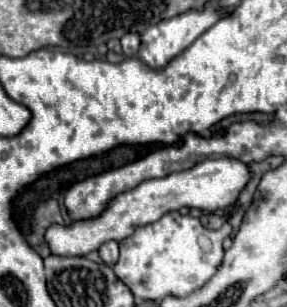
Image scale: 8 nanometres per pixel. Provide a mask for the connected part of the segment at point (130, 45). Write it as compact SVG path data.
M125 33L121 37L121 47L123 47L125 57L135 57L135 53L139 49L139 35L137 33Z

